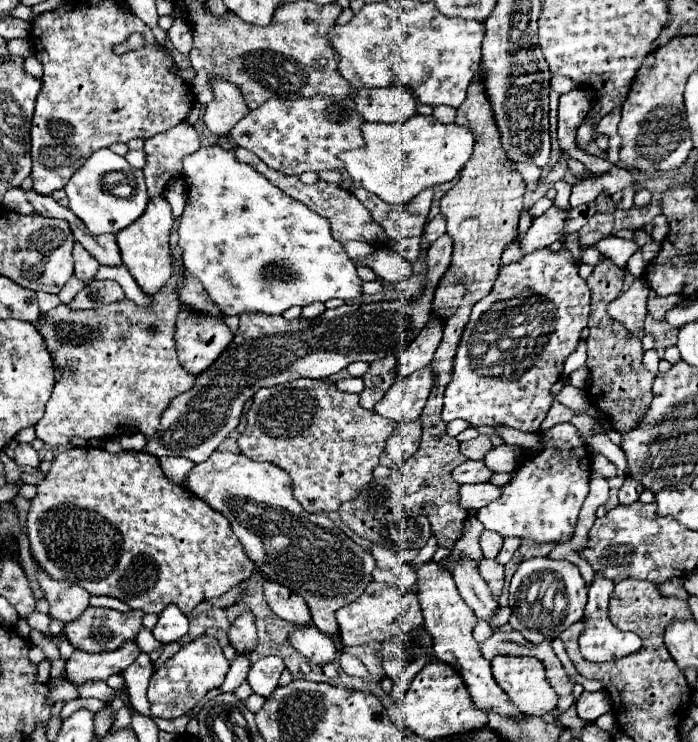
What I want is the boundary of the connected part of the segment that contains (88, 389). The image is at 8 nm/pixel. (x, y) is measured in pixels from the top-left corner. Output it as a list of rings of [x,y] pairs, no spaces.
[[[174,258],[172,276],[156,294],[150,294],[150,306],[138,306],[136,302],[124,298],[116,304],[98,310],[72,310],[66,304],[52,308],[36,320],[36,330],[42,336],[46,350],[52,356],[54,366],[60,368],[60,378],[54,384],[52,400],[46,404],[46,412],[36,428],[36,438],[48,446],[68,446],[72,438],[118,438],[126,432],[142,432],[154,436],[160,426],[162,412],[180,394],[192,388],[194,376],[186,372],[176,356],[174,328],[176,312],[180,306],[178,290],[184,284],[184,264]]]

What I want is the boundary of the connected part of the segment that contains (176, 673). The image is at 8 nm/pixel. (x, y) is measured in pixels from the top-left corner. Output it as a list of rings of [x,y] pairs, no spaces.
[[[202,634],[182,646],[172,658],[168,658],[150,678],[148,684],[148,702],[152,718],[178,718],[194,708],[212,688],[218,688],[224,682],[228,672],[228,660],[222,654],[222,648],[214,636]]]

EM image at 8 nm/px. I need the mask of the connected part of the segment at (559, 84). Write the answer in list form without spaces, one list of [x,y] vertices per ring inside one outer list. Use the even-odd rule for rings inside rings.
[[[552,76],[550,88],[552,88],[554,92],[558,92],[558,94],[566,94],[566,92],[570,92],[570,90],[576,88],[576,86],[574,86],[572,80],[568,80],[566,76]]]

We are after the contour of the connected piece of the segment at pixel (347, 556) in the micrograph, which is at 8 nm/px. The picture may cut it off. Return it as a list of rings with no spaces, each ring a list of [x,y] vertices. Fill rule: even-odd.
[[[216,450],[206,462],[200,462],[190,470],[186,486],[200,500],[204,500],[230,520],[234,534],[240,538],[244,552],[248,552],[248,556],[254,560],[258,572],[300,594],[310,608],[312,624],[316,628],[320,628],[328,636],[338,634],[338,622],[334,616],[336,610],[344,604],[350,604],[350,600],[356,600],[372,580],[372,568],[376,562],[372,560],[370,552],[350,540],[330,518],[306,512],[292,496],[290,476],[270,462],[254,462],[242,454]]]

